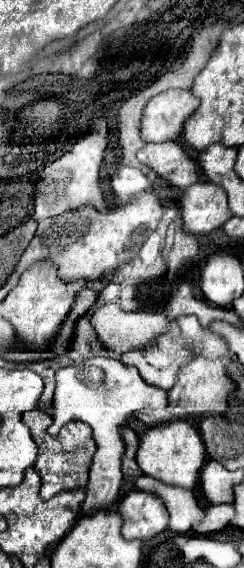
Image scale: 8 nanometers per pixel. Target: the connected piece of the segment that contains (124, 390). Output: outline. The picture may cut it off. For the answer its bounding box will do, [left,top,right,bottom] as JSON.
[49,358,167,512]

